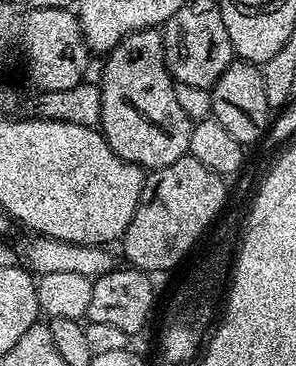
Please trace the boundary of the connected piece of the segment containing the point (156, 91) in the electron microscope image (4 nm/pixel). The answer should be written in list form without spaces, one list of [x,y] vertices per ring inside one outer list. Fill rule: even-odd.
[[[157,28],[137,29],[129,33],[115,49],[105,54],[106,66],[102,69],[100,80],[100,132],[108,147],[120,159],[138,165],[144,171],[157,171],[176,163],[176,159],[187,156],[190,151],[190,116],[180,107],[176,82],[166,65],[164,39]]]

